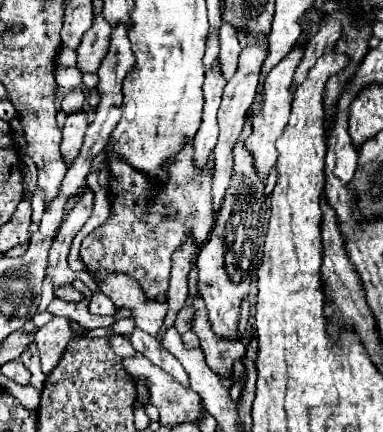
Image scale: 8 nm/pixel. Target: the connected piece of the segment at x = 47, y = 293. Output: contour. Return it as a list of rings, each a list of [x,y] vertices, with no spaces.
[[[46,276],[42,285],[42,294],[40,297],[40,307],[38,307],[38,311],[46,311],[46,307],[48,307],[48,303],[55,298],[54,296],[54,284],[50,277]]]

